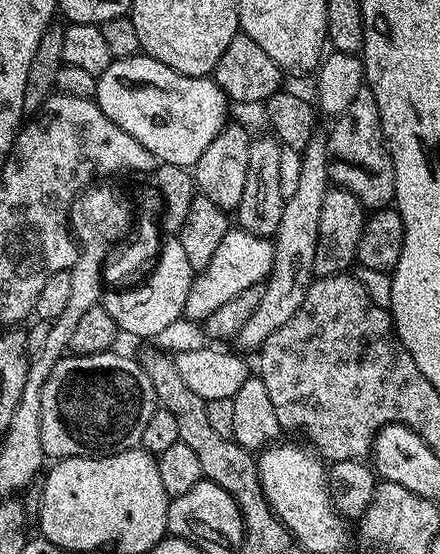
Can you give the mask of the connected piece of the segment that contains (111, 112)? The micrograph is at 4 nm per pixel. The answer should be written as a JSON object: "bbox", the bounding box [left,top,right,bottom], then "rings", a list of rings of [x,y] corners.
{"bbox":[97,54,229,169],"rings":[[[146,54],[130,56],[124,60],[112,59],[110,69],[98,77],[98,82],[97,103],[100,110],[117,126],[121,126],[125,134],[137,138],[145,150],[155,155],[156,161],[165,164],[190,169],[199,161],[201,154],[205,154],[205,146],[213,142],[213,138],[229,120],[227,95],[217,87],[214,79],[207,76],[186,76]]]}

